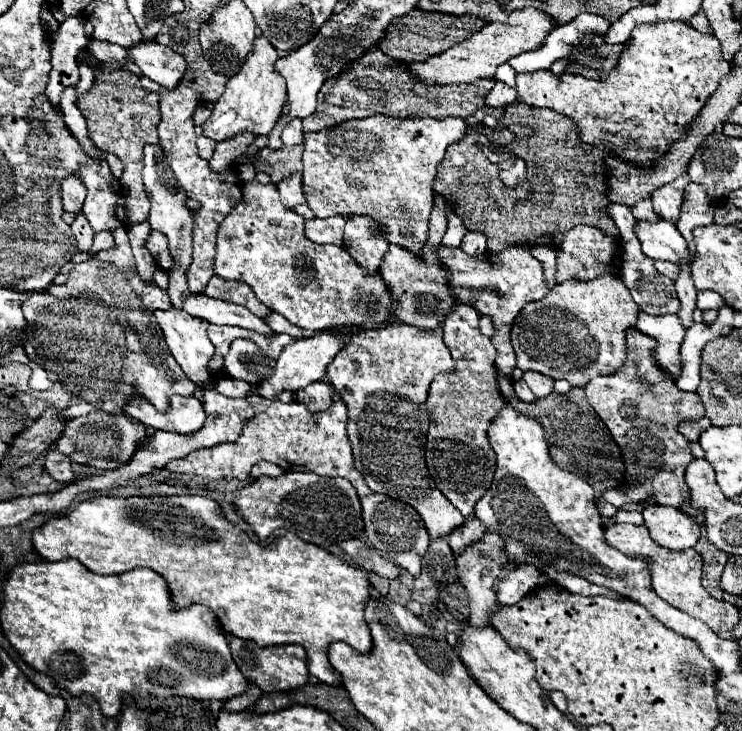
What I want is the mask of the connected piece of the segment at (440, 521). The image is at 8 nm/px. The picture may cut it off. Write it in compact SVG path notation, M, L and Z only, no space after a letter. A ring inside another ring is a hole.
M385 325L379 329L367 329L359 331L351 337L351 343L337 353L333 359L333 367L327 371L327 381L341 393L343 401L349 409L349 423L347 433L353 447L355 467L375 493L389 495L393 499L399 499L419 511L419 515L425 521L425 527L431 537L449 537L457 527L461 527L467 519L449 505L449 499L445 499L435 483L429 479L429 471L425 467L423 459L423 447L425 437L429 429L429 413L425 409L425 399L429 385L433 377L439 373L451 373L455 369L453 357L449 353L449 347L443 341L443 331L421 331L411 325Z

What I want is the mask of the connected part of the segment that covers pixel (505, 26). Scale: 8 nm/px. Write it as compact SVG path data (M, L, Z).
M525 7L509 15L507 23L489 23L479 33L473 33L469 39L449 47L447 51L429 57L423 63L407 63L411 77L425 85L447 85L447 83L471 83L483 77L495 77L495 67L503 65L507 59L521 55L525 51L533 51L543 45L547 33L553 29L553 21L547 13Z

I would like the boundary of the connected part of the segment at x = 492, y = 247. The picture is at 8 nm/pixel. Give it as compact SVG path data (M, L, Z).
M518 102L509 105L505 115L497 121L497 129L509 129L511 125L527 125L533 129L533 135L515 137L513 145L505 145L505 149L511 155L521 155L521 159L527 165L527 175L523 185L509 189L501 183L499 173L495 171L495 165L481 151L481 143L489 143L489 139L485 137L485 133L481 133L481 129L475 129L475 127L469 127L469 133L465 133L461 141L449 145L443 161L437 167L437 175L433 181L433 189L445 197L449 209L465 221L465 227L471 231L485 233L489 253L497 255L503 249L517 247L517 245L529 247L529 249L537 245L549 245L551 249L559 249L563 235L577 223L587 223L609 235L621 237L615 221L607 215L607 205L611 201L607 201L607 195L605 195L607 185L603 183L603 175L605 175L603 157L617 157L613 155L613 145L589 145L581 141L577 133L577 125L573 125L569 117L551 113L551 109L531 109Z

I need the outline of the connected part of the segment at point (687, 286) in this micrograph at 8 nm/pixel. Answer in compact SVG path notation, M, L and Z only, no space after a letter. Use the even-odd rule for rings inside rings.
M681 265L681 275L679 279L675 281L675 287L677 287L677 297L681 301L679 305L679 311L677 311L677 317L681 321L681 325L685 327L685 331L689 331L693 327L693 311L695 311L695 299L697 299L697 289L691 281L691 271L687 265Z

